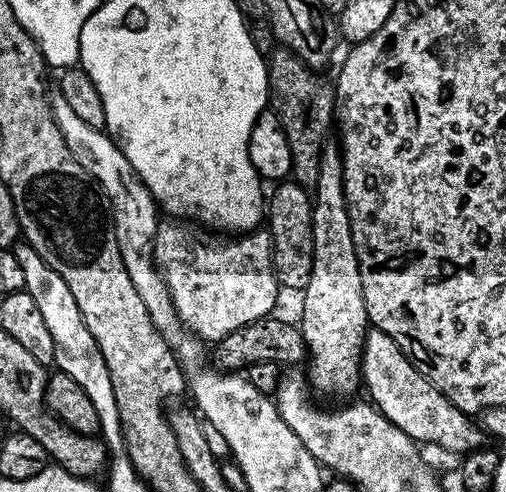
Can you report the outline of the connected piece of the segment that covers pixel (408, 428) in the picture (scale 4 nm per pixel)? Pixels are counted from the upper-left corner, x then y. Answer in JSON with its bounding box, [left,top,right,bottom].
[360,328,486,456]

